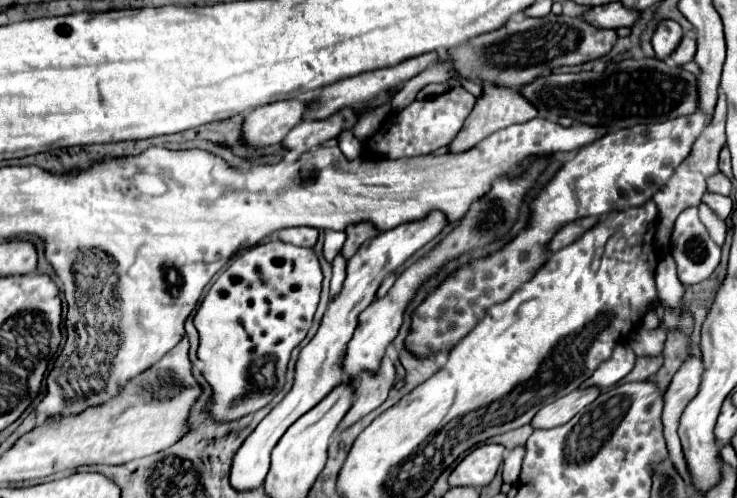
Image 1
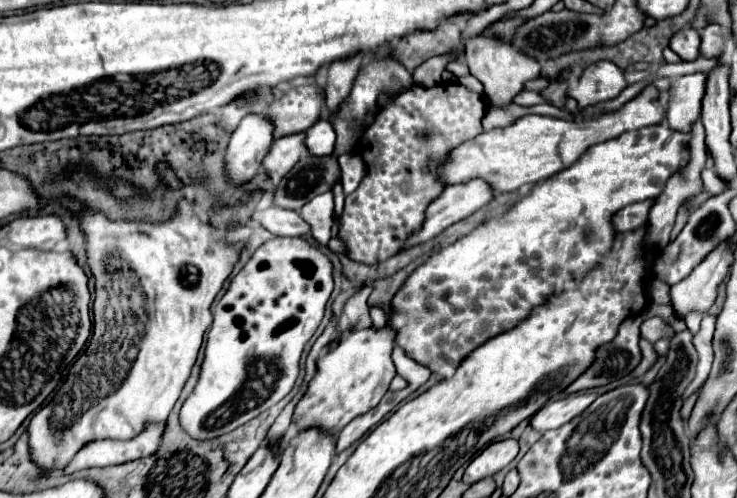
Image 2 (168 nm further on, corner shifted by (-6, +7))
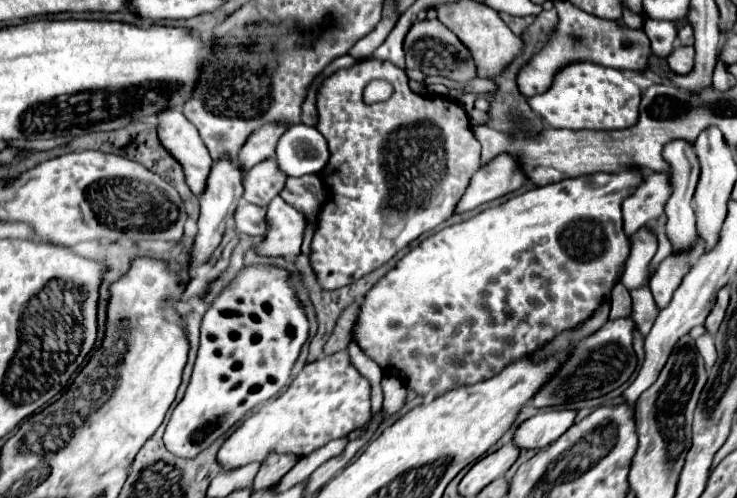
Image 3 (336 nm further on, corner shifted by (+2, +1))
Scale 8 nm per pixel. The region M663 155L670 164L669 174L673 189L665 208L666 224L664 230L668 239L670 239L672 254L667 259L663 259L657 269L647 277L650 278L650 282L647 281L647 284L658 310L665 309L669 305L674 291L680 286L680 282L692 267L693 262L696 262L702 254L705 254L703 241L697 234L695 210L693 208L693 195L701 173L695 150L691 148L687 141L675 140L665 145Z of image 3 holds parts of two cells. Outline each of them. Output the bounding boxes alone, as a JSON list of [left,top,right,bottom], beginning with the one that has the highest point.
[[663,140,701,254],[647,238,705,310]]

